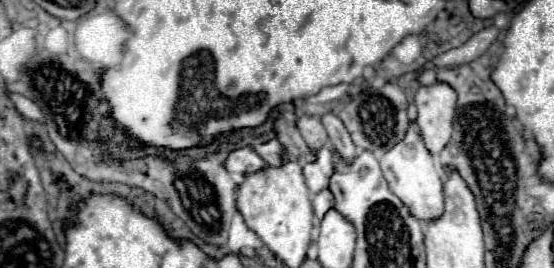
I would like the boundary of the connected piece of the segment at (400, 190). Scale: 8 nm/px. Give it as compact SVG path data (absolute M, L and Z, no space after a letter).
M410 123L408 135L404 137L404 141L400 141L392 151L382 155L380 167L392 187L392 193L400 197L400 201L408 207L410 215L414 215L418 221L436 221L442 217L444 213L442 171L436 167L434 157L424 147L424 141L420 139L420 131L416 123Z

